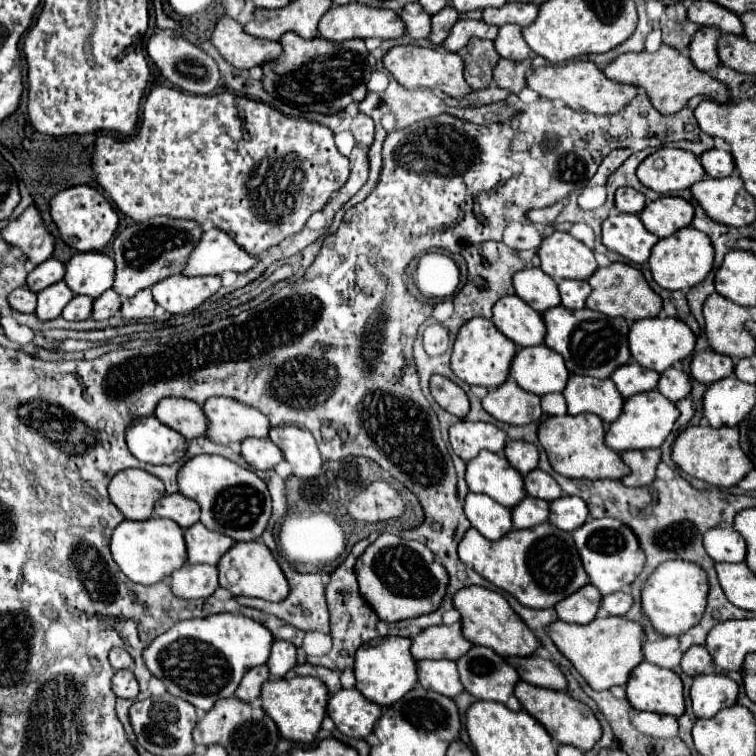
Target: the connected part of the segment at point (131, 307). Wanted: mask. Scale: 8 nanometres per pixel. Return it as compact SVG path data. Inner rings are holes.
M143 289L139 291L135 297L123 301L121 305L121 315L125 319L141 319L141 317L153 317L155 313L155 299L151 295L151 289Z

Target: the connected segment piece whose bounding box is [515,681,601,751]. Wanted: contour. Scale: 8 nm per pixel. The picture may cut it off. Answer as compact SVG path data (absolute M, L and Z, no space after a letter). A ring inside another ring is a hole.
M519 681L515 685L515 697L523 705L523 709L529 715L533 715L547 729L547 733L553 737L553 741L557 741L557 743L565 743L565 745L573 745L581 751L589 751L601 737L601 725L599 725L597 717L593 715L593 711L585 703L573 699L565 691L535 687L531 683Z

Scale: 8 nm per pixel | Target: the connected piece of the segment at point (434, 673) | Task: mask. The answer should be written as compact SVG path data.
M447 659L419 661L417 663L417 675L419 675L419 685L423 689L443 693L445 697L453 699L463 691L455 661L447 661Z

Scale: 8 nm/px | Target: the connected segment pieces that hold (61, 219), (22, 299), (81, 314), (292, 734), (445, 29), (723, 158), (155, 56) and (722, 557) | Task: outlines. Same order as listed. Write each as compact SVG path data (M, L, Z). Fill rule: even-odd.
M75 185L65 191L59 191L51 199L51 217L57 223L57 229L63 241L81 253L103 249L111 241L119 225L115 207L103 197L103 193L99 193L95 187L89 187L89 185Z
M27 287L15 289L15 293L11 293L11 307L21 313L33 313L37 307L37 293Z
M75 295L67 307L63 309L63 317L69 319L69 321L75 321L75 319L89 319L91 317L91 311L93 311L93 297L85 297L85 295Z
M291 677L279 681L267 681L261 691L263 709L275 721L283 739L299 741L299 743L313 743L317 731L321 729L321 721L325 717L327 707L327 687L315 677Z
M447 5L447 7L441 9L439 13L435 13L435 15L431 17L431 21L433 21L433 31L431 31L431 35L429 35L431 43L443 45L443 41L447 39L451 27L455 25L457 17L459 17L459 13L457 13L451 5Z
M721 149L705 151L701 155L701 163L703 163L703 169L705 169L705 173L709 177L727 177L735 169L731 153L729 151L721 151Z
M165 29L155 33L149 43L147 43L147 53L149 57L155 61L155 65L159 67L159 71L163 73L165 79L169 79L175 87L187 91L187 93L195 93L195 95L209 95L215 91L215 87L219 85L221 73L219 67L215 63L213 57L209 57L201 47L193 45L191 41L179 37L175 31Z
M713 527L703 535L703 545L713 561L745 561L745 541L733 527Z

